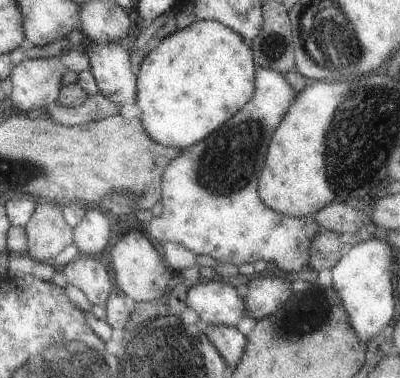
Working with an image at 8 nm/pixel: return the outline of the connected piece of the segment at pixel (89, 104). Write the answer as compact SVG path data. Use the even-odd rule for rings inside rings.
M98 92L88 95L80 106L74 108L52 105L46 114L52 122L72 126L118 115L119 108L120 106L113 105L103 94Z

